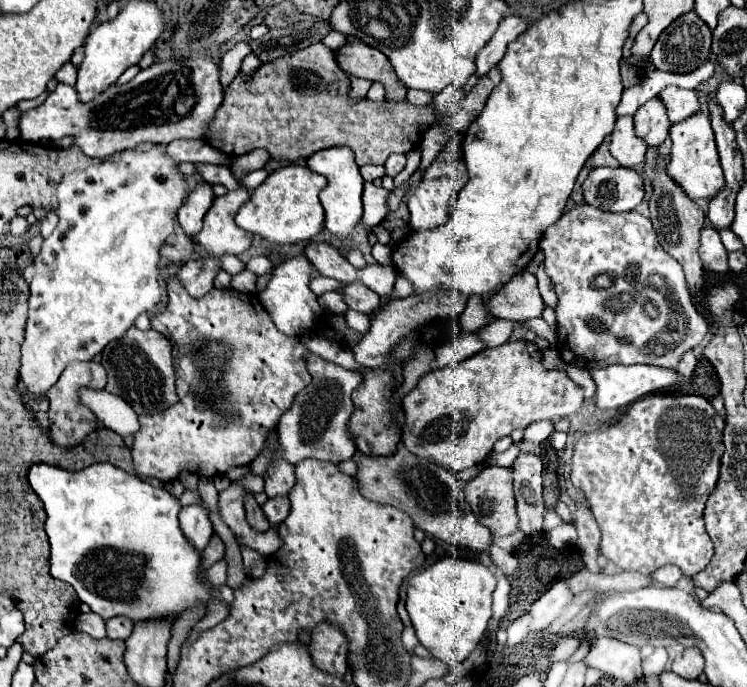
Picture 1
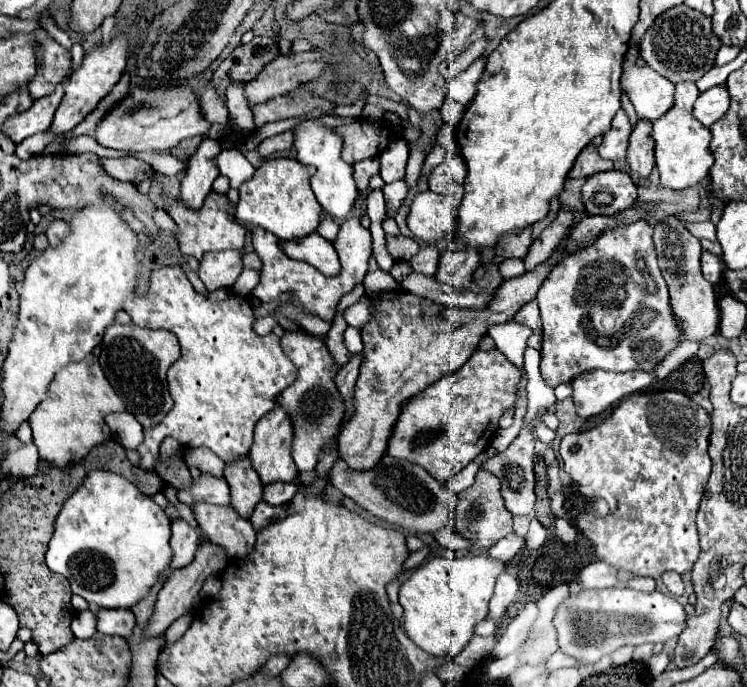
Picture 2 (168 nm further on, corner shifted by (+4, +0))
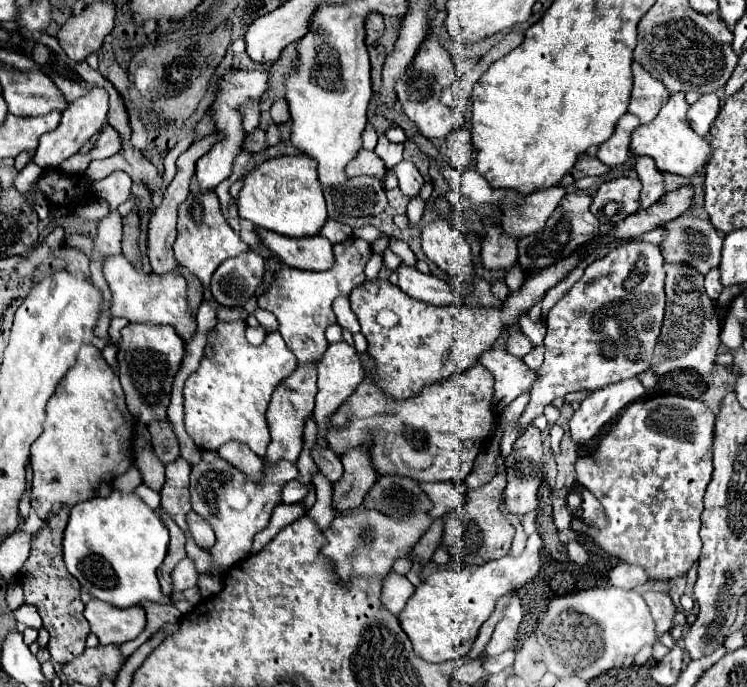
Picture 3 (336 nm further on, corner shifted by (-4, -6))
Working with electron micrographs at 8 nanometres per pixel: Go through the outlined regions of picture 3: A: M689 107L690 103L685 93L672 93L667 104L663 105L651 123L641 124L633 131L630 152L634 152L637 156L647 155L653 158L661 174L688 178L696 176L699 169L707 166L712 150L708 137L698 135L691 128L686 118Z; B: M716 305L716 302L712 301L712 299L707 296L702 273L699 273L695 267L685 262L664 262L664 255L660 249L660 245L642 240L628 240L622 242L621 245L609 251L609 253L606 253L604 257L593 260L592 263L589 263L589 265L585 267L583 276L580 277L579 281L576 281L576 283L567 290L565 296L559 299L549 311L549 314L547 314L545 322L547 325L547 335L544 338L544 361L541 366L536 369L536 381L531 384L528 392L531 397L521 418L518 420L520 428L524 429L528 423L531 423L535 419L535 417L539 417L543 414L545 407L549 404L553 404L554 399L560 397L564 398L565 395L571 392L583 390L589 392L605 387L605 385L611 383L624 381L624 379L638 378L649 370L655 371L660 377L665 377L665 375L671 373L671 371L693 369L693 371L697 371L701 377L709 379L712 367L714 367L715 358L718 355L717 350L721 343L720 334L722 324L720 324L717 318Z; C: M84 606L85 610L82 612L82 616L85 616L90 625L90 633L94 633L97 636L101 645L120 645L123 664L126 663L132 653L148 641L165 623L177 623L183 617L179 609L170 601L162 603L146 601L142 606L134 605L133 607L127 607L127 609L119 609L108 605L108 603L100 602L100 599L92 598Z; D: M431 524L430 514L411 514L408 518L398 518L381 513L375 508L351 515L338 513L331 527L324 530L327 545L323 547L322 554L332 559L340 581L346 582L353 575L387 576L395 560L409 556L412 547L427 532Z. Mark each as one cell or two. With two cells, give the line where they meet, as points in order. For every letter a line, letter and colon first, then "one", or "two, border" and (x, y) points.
A: one
B: two, border (664, 262), (664, 315), (660, 333), (654, 345), (651, 369)
C: two, border (142, 606), (145, 614), (144, 628), (134, 638), (126, 640), (120, 645)
D: one

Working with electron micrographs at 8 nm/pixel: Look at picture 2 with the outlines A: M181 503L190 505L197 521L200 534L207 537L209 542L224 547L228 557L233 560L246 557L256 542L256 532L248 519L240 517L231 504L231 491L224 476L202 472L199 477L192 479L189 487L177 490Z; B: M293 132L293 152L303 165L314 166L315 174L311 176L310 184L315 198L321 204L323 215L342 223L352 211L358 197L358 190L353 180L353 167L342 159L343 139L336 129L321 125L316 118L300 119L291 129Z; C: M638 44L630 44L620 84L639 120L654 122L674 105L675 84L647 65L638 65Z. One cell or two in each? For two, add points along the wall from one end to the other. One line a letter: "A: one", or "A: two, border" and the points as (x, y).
A: two, border (192, 506), (195, 502), (202, 501), (225, 505), (231, 508)
B: one
C: one

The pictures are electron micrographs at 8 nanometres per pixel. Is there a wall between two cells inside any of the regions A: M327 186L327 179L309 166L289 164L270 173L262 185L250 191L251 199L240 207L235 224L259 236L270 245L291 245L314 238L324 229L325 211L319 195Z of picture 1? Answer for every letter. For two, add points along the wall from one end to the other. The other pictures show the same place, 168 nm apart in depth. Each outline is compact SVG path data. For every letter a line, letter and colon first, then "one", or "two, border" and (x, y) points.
A: one

